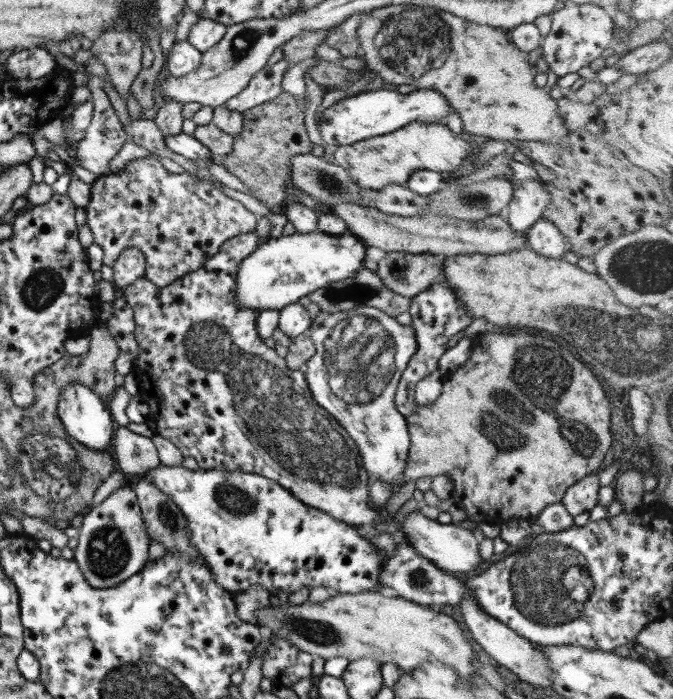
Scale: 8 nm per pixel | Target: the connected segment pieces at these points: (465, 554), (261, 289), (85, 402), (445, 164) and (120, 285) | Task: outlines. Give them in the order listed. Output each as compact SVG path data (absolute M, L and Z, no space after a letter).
M421 511L406 514L400 520L400 530L422 558L431 560L446 572L472 576L480 562L485 561L478 555L479 542L472 531L455 524L440 524L437 519L429 519Z
M320 230L309 233L282 234L278 238L270 238L249 254L241 263L234 288L236 306L242 310L278 310L298 303L301 298L317 292L327 284L352 278L364 265L367 246L354 235L346 231L344 234L329 235Z
M71 382L62 390L57 404L57 415L63 425L64 435L90 449L112 451L115 422L110 415L108 403L81 382Z
M414 121L394 132L339 146L334 152L334 160L350 173L358 186L380 190L394 183L405 185L411 174L420 169L454 172L468 160L477 144L477 140L465 134L450 131L444 123Z
M137 247L124 249L112 266L112 284L122 292L128 285L145 276L146 257Z

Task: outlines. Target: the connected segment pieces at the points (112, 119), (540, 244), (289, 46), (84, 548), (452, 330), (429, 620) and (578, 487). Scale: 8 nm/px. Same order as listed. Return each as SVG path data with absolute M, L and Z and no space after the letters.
M95 76L95 80L89 79L83 85L92 93L93 113L89 127L72 142L71 150L73 156L77 159L79 167L86 168L86 170L90 170L90 172L94 172L100 177L112 173L110 171L110 160L116 156L124 143L129 140L129 137L125 127L114 113L114 107L110 104L108 96L102 90L99 77Z
M540 217L526 232L527 246L536 254L560 259L568 244L559 228L551 221Z
M334 27L318 29L315 31L304 31L284 43L284 55L282 59L288 60L290 64L300 61L307 62L312 59L316 52L316 46L324 44L327 34Z
M132 485L115 490L98 506L83 513L77 548L73 559L90 586L110 588L126 581L143 570L149 560L151 543L146 525L138 504L137 494Z
M446 278L439 284L430 285L428 289L413 296L409 312L412 315L411 326L416 336L417 349L416 354L412 356L406 369L402 372L395 394L396 408L405 417L409 417L416 408L415 388L417 382L439 370L439 361L448 350L446 343L459 332L466 330L473 322L470 313L462 308L460 300L456 298L456 294Z
M372 591L338 593L320 603L308 600L300 605L278 605L271 598L267 606L255 610L255 615L254 622L270 630L273 640L289 640L298 650L318 654L324 659L373 658L382 664L395 664L402 674L418 668L423 662L438 661L453 666L461 678L477 674L472 664L476 654L458 622L441 611L435 612L404 597L388 598Z
M592 474L581 478L576 484L566 489L561 503L572 518L582 512L590 512L598 503L599 477Z

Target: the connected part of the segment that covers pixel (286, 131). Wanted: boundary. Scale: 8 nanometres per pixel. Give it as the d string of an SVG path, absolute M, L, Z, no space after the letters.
M282 92L276 99L243 112L242 132L234 137L233 149L220 159L222 166L251 187L254 198L278 210L287 203L287 184L291 178L291 158L312 152L312 143L304 127L304 112L308 108L308 94L302 101Z

